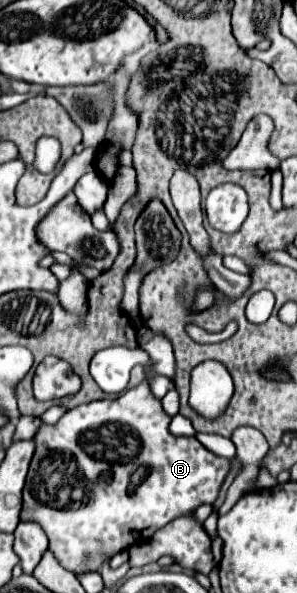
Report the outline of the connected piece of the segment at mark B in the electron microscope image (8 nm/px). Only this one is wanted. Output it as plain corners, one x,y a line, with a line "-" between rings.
143,381
117,399
99,399
73,407
55,425
39,429
35,437
37,449
23,489
21,521
33,521
43,527
51,553
65,569
97,571
105,557
113,557
133,545
133,531
149,535
187,511
217,499
229,461
207,451
195,437
171,435
169,421
171,417
163,411
161,401
153,397
149,383

